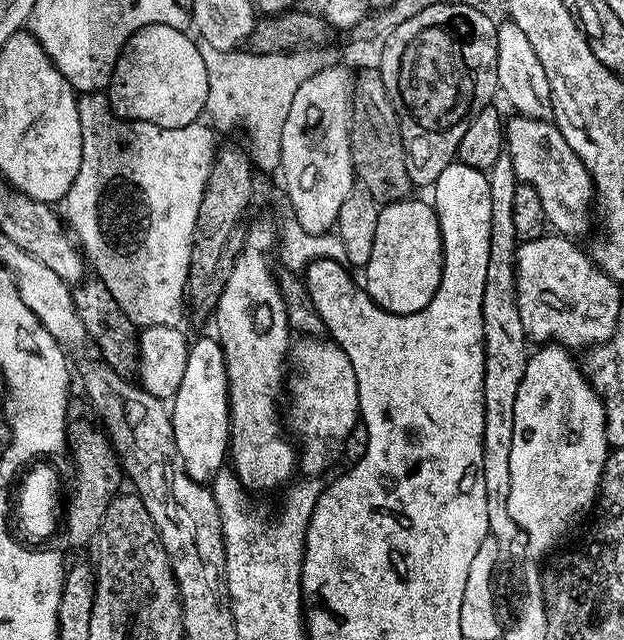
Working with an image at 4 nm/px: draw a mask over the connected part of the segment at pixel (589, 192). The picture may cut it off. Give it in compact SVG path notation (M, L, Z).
M512 115L505 124L505 152L513 162L515 177L522 183L533 186L537 190L537 195L541 198L541 210L543 219L548 225L551 224L556 233L568 238L580 238L591 228L591 208L593 212L593 201L596 199L595 184L591 180L589 170L577 158L577 154L565 142L561 130L551 120L538 120L528 116Z

